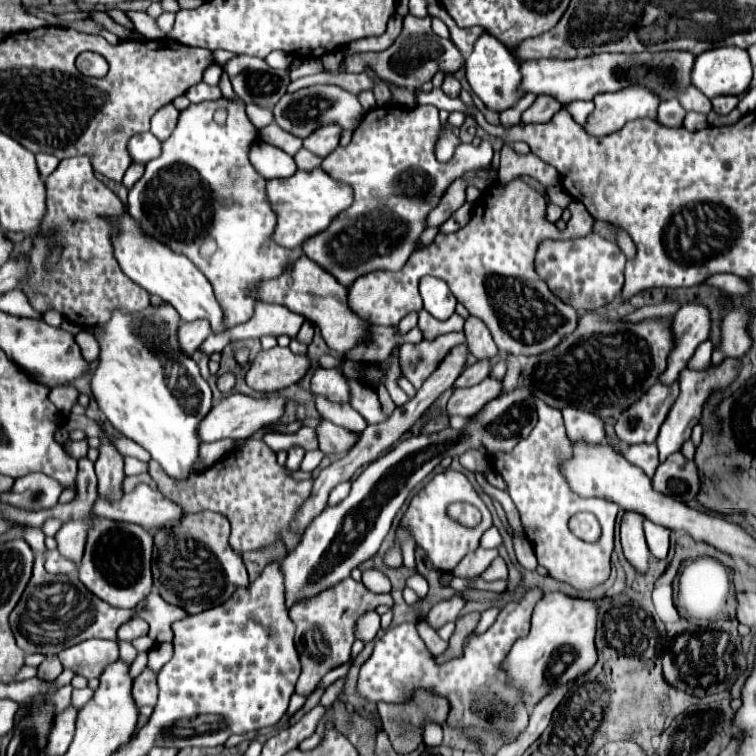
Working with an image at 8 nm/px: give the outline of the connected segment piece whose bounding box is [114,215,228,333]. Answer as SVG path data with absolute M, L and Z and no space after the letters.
M122 215L118 219L118 225L122 231L114 239L116 259L122 267L122 271L134 283L144 287L150 295L158 295L164 301L168 301L178 311L182 321L206 319L206 321L210 321L212 333L226 333L228 331L228 327L224 323L226 315L224 315L222 307L218 305L218 299L214 297L214 289L212 289L210 281L204 277L202 271L196 269L196 265L186 255L176 255L166 245L146 237L142 233L142 229L138 227L138 223L128 215Z

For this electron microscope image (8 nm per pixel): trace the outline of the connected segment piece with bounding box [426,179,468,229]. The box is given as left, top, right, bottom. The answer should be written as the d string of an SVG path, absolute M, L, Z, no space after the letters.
M456 179L448 189L446 193L442 195L440 203L426 215L426 229L428 227L440 227L456 209L460 209L466 201L466 181L462 179Z

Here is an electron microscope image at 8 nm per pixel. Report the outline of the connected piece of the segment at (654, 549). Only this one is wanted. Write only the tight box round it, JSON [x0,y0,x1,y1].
[644,519,670,559]

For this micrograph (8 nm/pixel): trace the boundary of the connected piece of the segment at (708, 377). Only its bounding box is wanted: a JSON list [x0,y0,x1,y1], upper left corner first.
[656,359,740,461]

